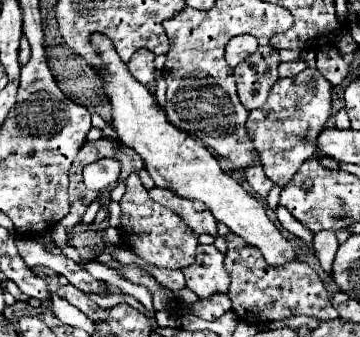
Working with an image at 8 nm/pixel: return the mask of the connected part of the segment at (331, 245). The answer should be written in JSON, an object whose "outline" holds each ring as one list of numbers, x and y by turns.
{"outline":[[320,231,314,235,314,249,316,249,316,257,322,265,322,269,326,273,330,273,332,269,332,261,334,261,334,255,338,251,338,239,334,233,330,231]]}

